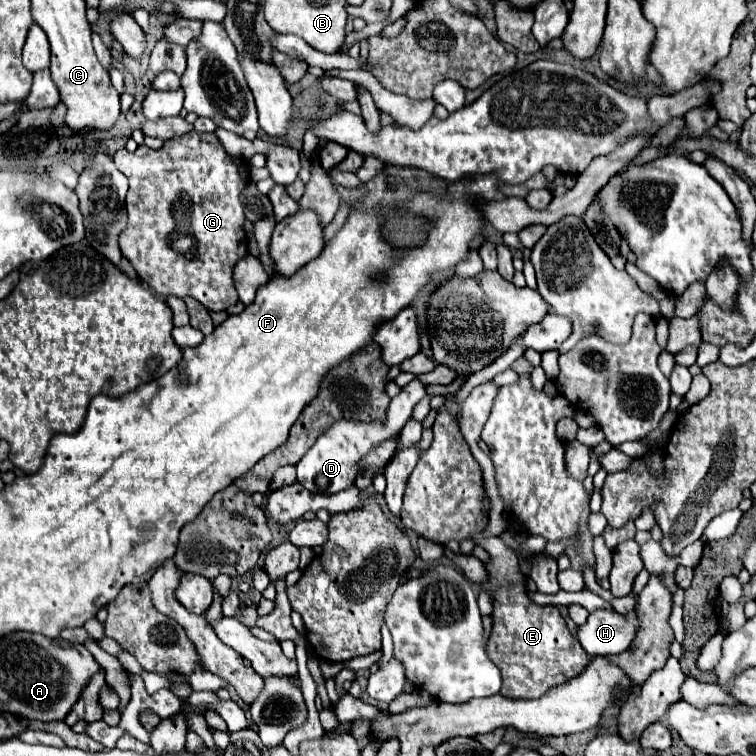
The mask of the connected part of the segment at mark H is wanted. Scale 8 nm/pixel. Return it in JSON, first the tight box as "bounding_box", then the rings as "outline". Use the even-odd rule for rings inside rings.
{"bounding_box":[578,609,638,655],"outline":[[[596,609],[590,613],[588,621],[582,627],[578,627],[578,641],[584,647],[584,651],[590,655],[616,655],[616,653],[624,653],[630,647],[636,633],[638,633],[636,609],[632,609],[626,615],[614,609]]]}

